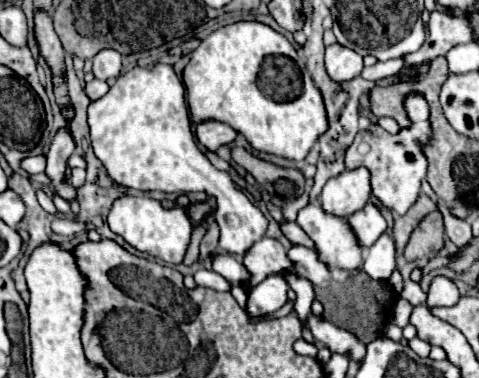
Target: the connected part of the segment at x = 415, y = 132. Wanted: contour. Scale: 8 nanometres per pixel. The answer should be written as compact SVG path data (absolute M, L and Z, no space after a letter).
M408 96L406 112L412 122L410 128L402 128L396 136L392 136L378 124L372 124L368 130L356 134L352 146L346 152L346 168L368 168L372 176L372 194L396 214L404 214L420 196L420 180L426 176L428 166L428 160L422 152L422 144L432 134L428 124L428 102L422 96Z

